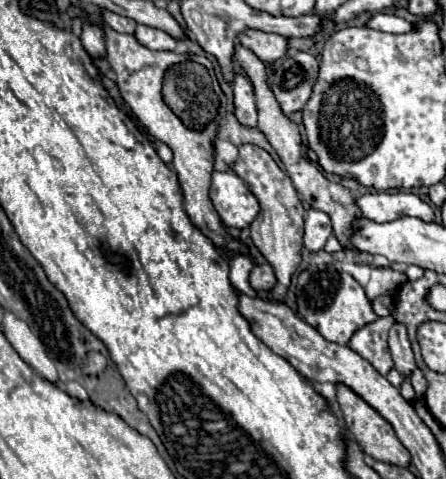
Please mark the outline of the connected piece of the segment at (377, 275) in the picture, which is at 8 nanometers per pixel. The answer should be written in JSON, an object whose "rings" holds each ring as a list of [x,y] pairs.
{"rings":[[[391,266],[371,268],[371,280],[365,286],[367,298],[373,300],[375,296],[381,296],[381,294],[389,294],[391,296],[403,286],[403,282],[407,282],[407,274],[401,272],[401,270],[395,270]]]}

